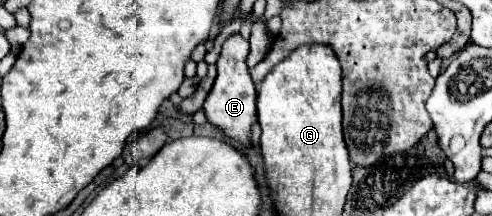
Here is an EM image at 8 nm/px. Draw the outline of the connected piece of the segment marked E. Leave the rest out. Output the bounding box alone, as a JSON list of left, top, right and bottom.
[204,33,256,143]

